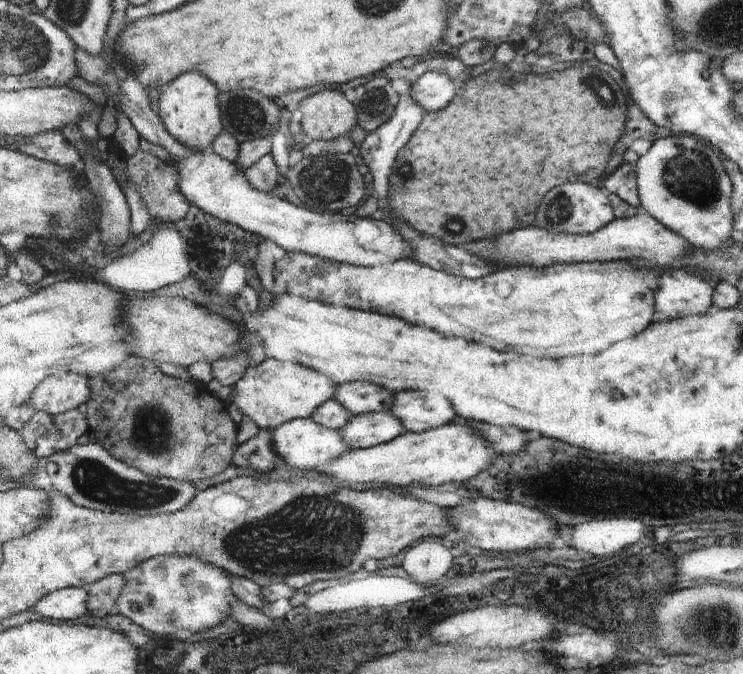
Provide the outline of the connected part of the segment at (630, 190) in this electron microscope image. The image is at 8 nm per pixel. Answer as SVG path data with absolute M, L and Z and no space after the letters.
M623 162L608 178L592 182L608 194L615 194L629 205L640 209L637 189L637 172L634 164Z

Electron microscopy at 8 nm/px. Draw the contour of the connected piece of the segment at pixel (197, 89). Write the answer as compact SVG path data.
M184 73L179 76L171 85L163 90L160 98L159 113L166 123L167 129L190 151L204 151L209 150L214 144L216 138L223 130L222 114L220 114L220 107L218 104L219 87L211 81L208 77L199 73Z

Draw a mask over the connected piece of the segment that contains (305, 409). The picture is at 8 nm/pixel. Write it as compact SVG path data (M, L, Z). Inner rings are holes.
M267 358L258 365L248 366L243 378L233 384L232 404L259 428L270 431L294 419L311 418L320 406L334 398L336 390L338 385L316 369Z

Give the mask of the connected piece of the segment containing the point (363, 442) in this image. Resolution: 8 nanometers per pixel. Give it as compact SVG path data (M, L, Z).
M382 411L352 415L350 422L339 431L350 449L365 449L390 443L405 430L392 412Z

